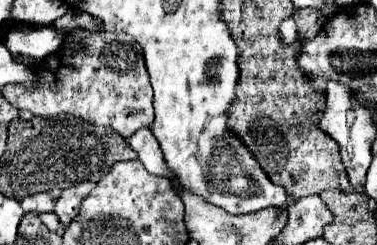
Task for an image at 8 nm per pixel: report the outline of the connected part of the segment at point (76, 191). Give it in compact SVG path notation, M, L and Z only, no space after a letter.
M83 183L83 185L69 187L69 189L65 189L61 193L61 197L55 201L55 209L53 209L53 213L61 221L59 229L65 229L71 223L71 219L79 213L81 201L87 197L87 193L91 191L91 187L93 187L93 183Z

